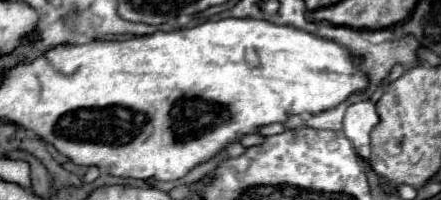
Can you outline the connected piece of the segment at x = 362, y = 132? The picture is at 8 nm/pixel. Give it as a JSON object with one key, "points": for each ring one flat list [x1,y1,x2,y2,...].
{"points":[[360,101,348,107,344,115,344,135,352,141,362,159,370,159,370,131,378,123,376,107,372,101]]}

